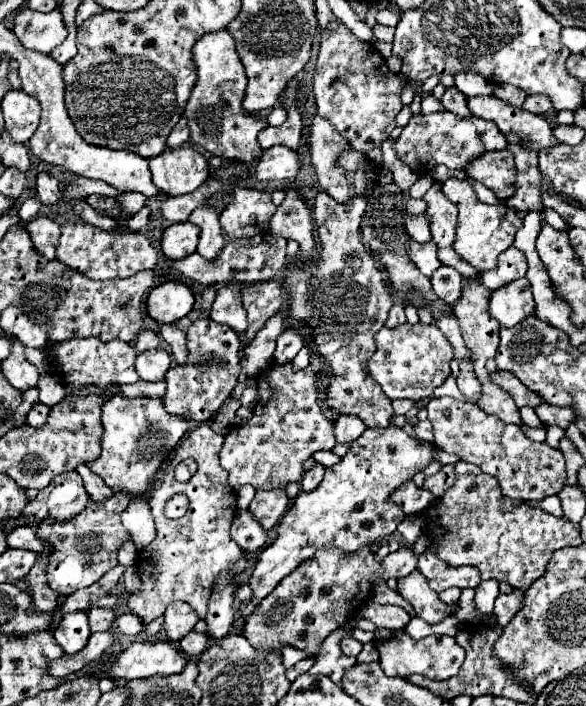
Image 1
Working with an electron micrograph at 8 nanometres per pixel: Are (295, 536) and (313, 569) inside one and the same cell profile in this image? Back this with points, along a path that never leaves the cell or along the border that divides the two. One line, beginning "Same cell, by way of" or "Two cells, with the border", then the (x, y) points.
Two cells, with the border (277, 586), (286, 576), (294, 572), (299, 565), (311, 560), (321, 547), (339, 548), (339, 551), (349, 553)

